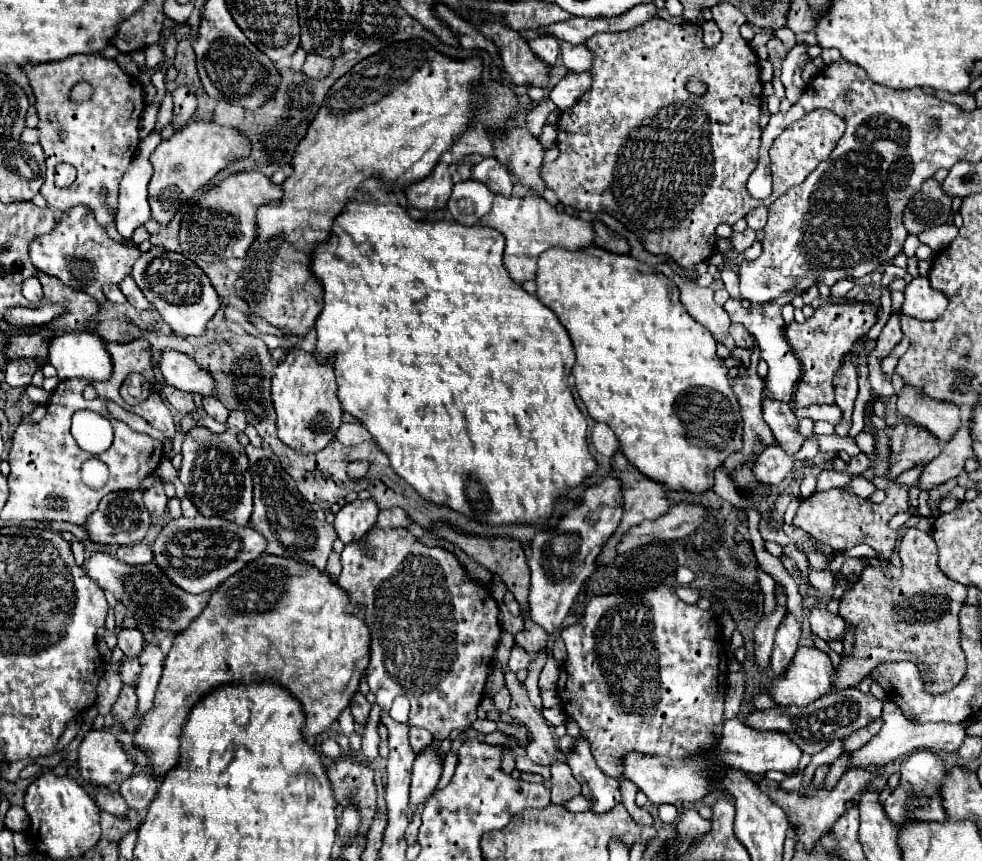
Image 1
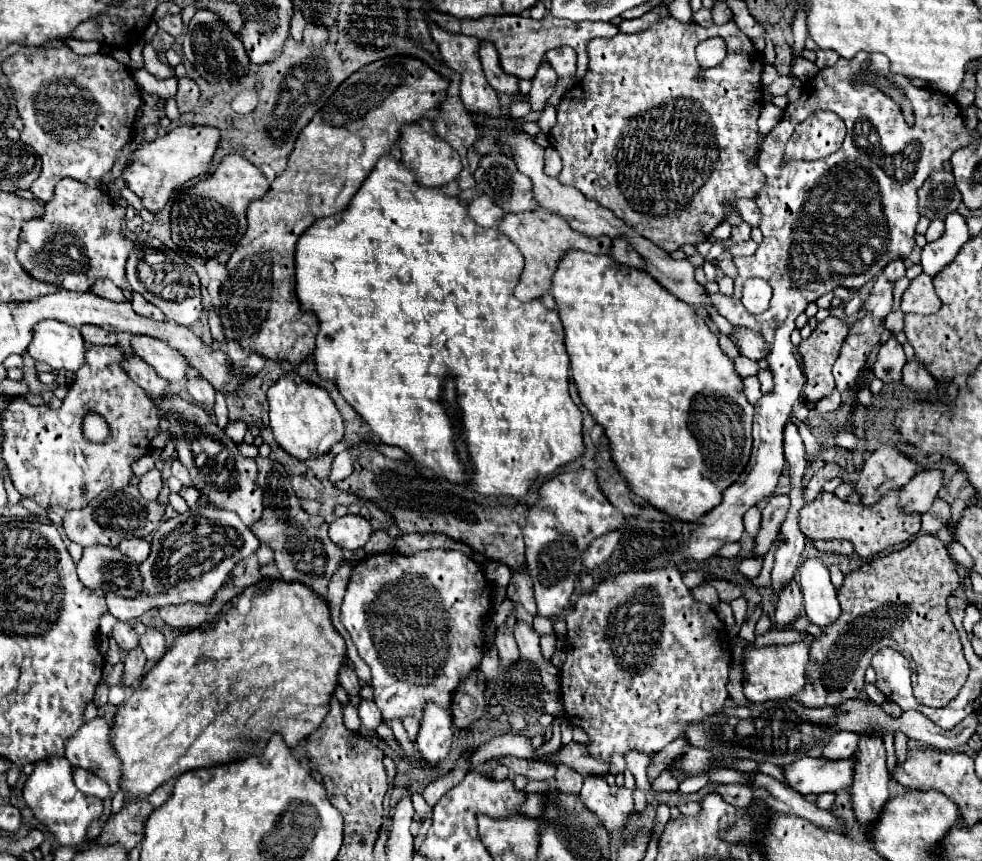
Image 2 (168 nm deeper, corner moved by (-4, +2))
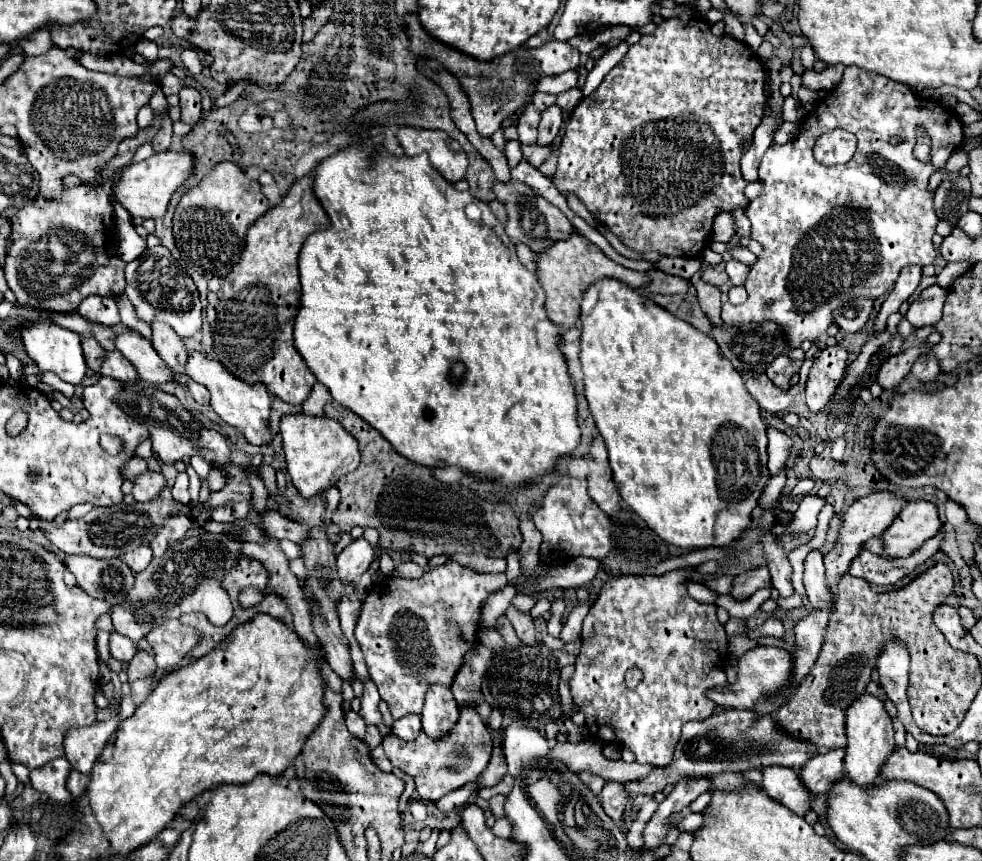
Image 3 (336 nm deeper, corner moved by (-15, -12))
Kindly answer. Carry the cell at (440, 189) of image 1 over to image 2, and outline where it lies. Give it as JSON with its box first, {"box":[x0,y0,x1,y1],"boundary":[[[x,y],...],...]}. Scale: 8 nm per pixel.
{"box":[399,125,461,189],"boundary":[[[421,125],[405,127],[399,147],[403,151],[403,163],[423,187],[437,189],[457,181],[461,173],[459,155],[443,139],[433,139]]]}

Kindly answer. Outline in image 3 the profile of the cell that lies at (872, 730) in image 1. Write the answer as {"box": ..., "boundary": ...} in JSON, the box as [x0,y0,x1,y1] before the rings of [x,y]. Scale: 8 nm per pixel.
{"box":[798,749,846,795],"boundary":[[[832,749],[832,751],[810,757],[802,765],[798,777],[810,795],[826,795],[836,779],[846,777],[844,775],[844,749]]]}

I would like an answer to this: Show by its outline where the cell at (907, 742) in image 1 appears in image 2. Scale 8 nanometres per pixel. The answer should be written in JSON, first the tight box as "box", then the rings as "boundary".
{"box":[783,757,855,795],"boundary":[[[801,757],[799,761],[783,767],[783,773],[789,785],[801,795],[821,795],[825,791],[839,791],[853,783],[855,775],[855,759],[811,759]]]}

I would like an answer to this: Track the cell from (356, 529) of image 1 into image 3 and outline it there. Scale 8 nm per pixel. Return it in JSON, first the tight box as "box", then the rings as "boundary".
{"box":[336,537,374,585],"boundary":[[[364,537],[358,539],[358,541],[354,541],[354,543],[350,543],[336,557],[336,573],[338,573],[338,579],[344,585],[356,583],[356,579],[370,569],[372,559],[374,559],[372,557],[372,547],[370,547],[370,543]]]}

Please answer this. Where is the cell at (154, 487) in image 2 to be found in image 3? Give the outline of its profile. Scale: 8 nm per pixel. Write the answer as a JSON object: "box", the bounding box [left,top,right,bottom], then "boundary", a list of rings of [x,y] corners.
{"box":[132,471,166,501],"boundary":[[[154,471],[140,473],[136,479],[132,479],[132,483],[134,483],[132,495],[136,501],[152,501],[166,485],[162,473],[154,473]]]}

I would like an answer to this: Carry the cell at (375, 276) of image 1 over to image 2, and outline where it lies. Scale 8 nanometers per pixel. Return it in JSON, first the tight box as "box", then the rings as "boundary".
{"box":[295,155,585,499],"boundary":[[[385,155],[377,161],[377,165],[373,167],[373,171],[369,173],[369,177],[365,179],[365,183],[359,187],[359,191],[353,195],[353,199],[349,201],[349,205],[337,213],[337,215],[331,215],[331,217],[325,217],[325,219],[317,219],[309,231],[305,231],[297,243],[297,253],[295,253],[295,265],[297,265],[297,299],[301,301],[301,307],[305,311],[315,311],[317,317],[319,317],[319,333],[317,333],[317,345],[315,345],[315,365],[317,365],[317,371],[321,377],[325,379],[333,379],[341,391],[341,395],[351,403],[351,407],[367,421],[367,425],[371,427],[371,431],[379,437],[381,443],[387,443],[387,445],[397,445],[401,447],[417,465],[423,465],[427,469],[431,469],[435,475],[441,475],[441,477],[447,477],[451,483],[455,485],[463,485],[463,487],[469,487],[473,489],[475,493],[481,493],[481,495],[487,495],[487,497],[493,497],[493,495],[505,495],[505,497],[515,497],[515,499],[525,499],[529,495],[529,489],[533,485],[533,481],[537,477],[549,477],[551,473],[555,473],[559,467],[579,459],[583,453],[585,453],[585,445],[583,445],[583,417],[581,417],[581,411],[579,407],[573,403],[571,395],[569,395],[569,353],[565,349],[565,331],[563,331],[563,325],[559,321],[559,313],[555,309],[547,309],[543,307],[543,303],[539,299],[535,301],[527,301],[527,303],[521,303],[515,299],[513,295],[513,281],[517,281],[519,273],[521,273],[521,253],[519,249],[509,241],[509,237],[505,237],[501,231],[497,231],[495,227],[491,229],[485,229],[481,225],[477,225],[475,221],[471,221],[467,217],[467,209],[465,209],[465,203],[459,201],[457,197],[449,197],[445,193],[441,193],[441,189],[425,189],[425,187],[419,187],[417,185],[417,179],[415,175],[405,167],[405,165],[399,165],[393,161],[391,155]]]}

